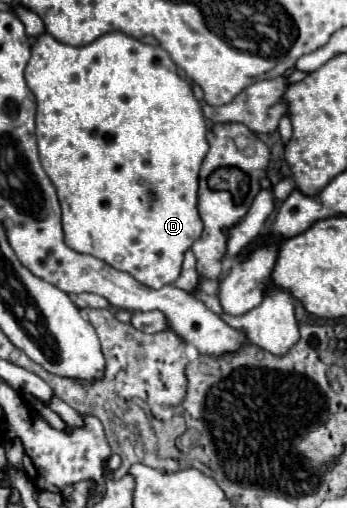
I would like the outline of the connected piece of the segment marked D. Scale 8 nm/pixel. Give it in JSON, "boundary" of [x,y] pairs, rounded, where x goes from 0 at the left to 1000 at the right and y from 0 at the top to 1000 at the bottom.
{"boundary":[[[308,63],[233,94],[170,87],[147,67],[118,67],[89,94],[89,118],[78,122],[72,134],[72,157],[107,197],[112,311],[164,374],[164,390],[182,417],[176,441],[182,441],[187,480],[228,500],[274,504],[337,531],[372,535],[389,551],[401,551],[429,567],[464,567],[476,559],[499,559],[522,535],[527,500],[550,488],[550,480],[573,469],[573,457],[585,453],[585,437],[573,433],[568,421],[568,370],[573,370],[573,331],[602,295],[591,272],[597,244],[579,224],[579,209],[562,197],[550,169],[510,146],[510,130],[499,126],[499,118],[481,110],[481,102],[464,91],[412,87],[406,79],[366,71],[354,63]]]}

